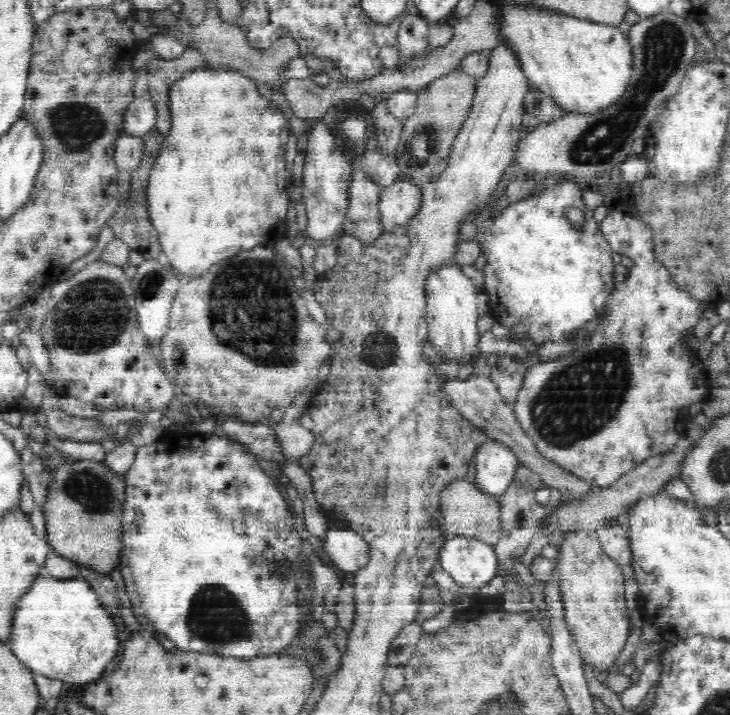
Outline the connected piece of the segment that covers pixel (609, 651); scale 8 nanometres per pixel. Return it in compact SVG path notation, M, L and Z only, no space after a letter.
M573 531L564 539L559 552L559 563L556 572L560 579L560 588L563 591L566 621L570 633L577 643L579 654L584 664L593 670L610 672L616 658L626 650L626 644L631 630L631 612L626 606L624 597L624 574L622 565L618 564L603 548L593 531Z

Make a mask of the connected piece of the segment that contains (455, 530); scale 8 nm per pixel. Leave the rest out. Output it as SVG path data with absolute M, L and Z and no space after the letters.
M466 477L450 482L442 488L438 509L442 527L451 536L473 536L492 545L500 538L498 500L482 493L478 487L468 482Z

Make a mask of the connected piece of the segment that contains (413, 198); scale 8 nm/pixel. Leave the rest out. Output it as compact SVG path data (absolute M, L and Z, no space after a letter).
M403 177L382 187L380 211L385 232L390 231L393 225L404 224L416 216L424 204L425 194L423 185Z

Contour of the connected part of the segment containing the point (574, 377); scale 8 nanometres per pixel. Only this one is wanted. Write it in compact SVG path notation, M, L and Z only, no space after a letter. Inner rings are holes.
M625 200L621 201L614 210L610 210L605 219L600 221L601 231L607 237L608 242L611 244L612 250L624 256L628 256L635 261L632 268L629 269L628 278L624 281L615 282L615 293L608 298L606 303L606 311L603 312L602 318L598 328L590 334L590 340L587 344L580 348L574 348L573 351L566 352L554 362L551 360L542 361L532 368L527 369L525 379L517 396L517 401L513 412L515 418L524 429L524 432L529 436L529 439L534 443L536 451L546 461L550 461L559 469L566 473L570 473L585 481L590 481L598 488L611 487L620 477L626 475L635 466L642 464L644 460L651 456L656 456L672 450L678 442L678 438L685 434L687 430L687 421L692 418L690 414L690 406L694 402L703 402L706 399L708 390L706 389L707 376L704 376L704 369L702 370L701 362L698 360L689 360L688 350L684 348L680 336L686 328L695 326L698 319L701 317L705 310L703 301L692 298L688 292L678 287L672 274L657 260L655 256L655 248L653 245L653 232L648 225L644 224L640 217L636 215L636 206L634 201ZM588 426L594 426L594 434L588 432Z

